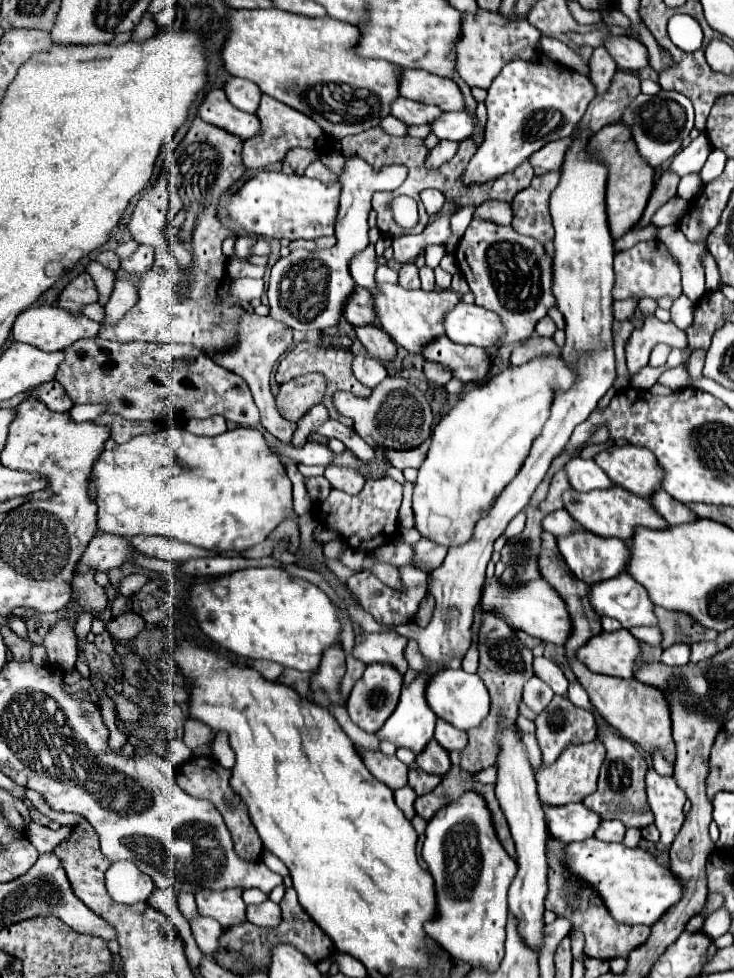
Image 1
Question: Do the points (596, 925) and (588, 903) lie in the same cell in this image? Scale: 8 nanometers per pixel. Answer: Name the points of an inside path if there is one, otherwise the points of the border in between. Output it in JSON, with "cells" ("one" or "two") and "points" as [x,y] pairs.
{"cells":"one","points":[[594,914]]}

